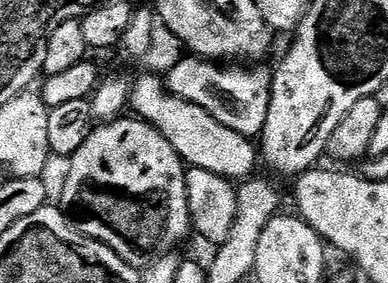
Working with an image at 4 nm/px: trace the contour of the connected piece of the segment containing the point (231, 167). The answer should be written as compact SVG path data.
M140 76L130 88L130 108L139 119L147 120L174 146L185 165L210 170L212 174L224 176L233 182L243 182L253 175L258 164L258 148L249 137L222 126L202 106L185 102L168 91L165 81L156 76Z

